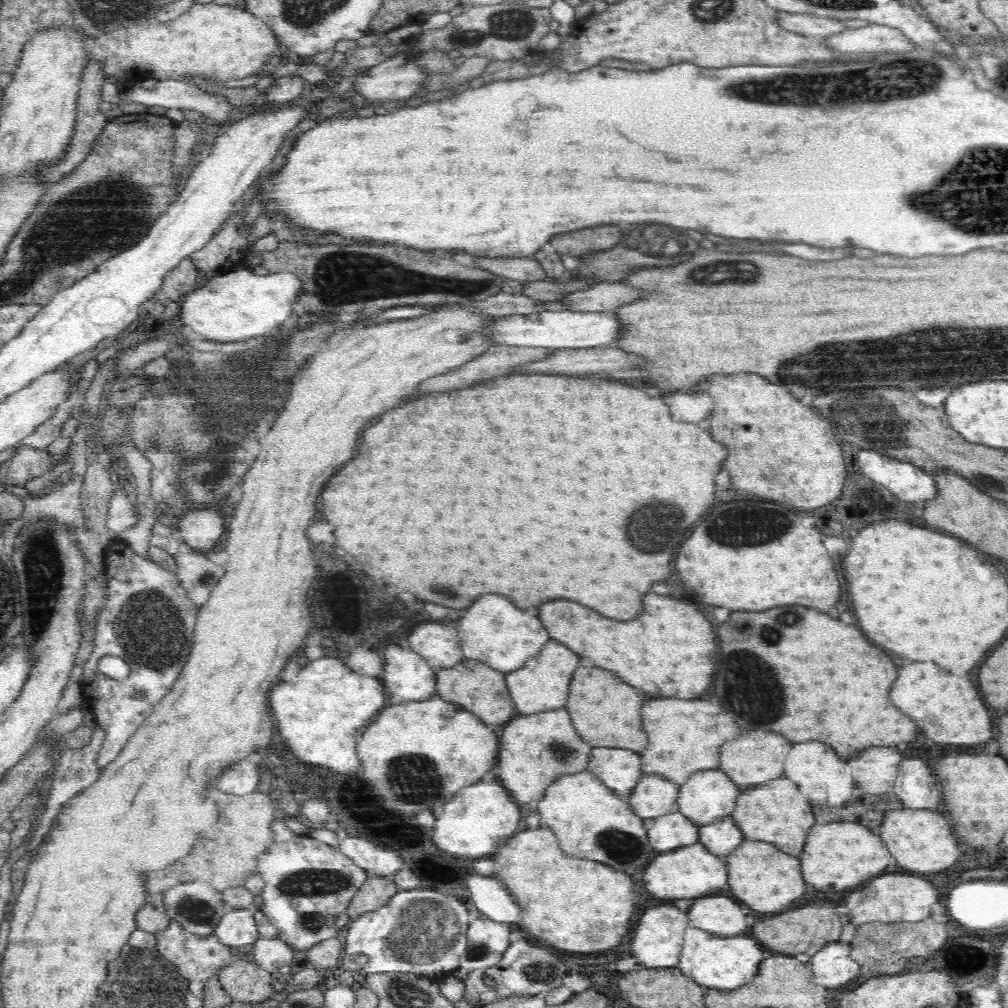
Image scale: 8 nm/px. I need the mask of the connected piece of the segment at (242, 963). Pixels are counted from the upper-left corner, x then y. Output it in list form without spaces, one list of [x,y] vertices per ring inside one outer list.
[[[243,955],[222,966],[216,976],[235,1005],[264,1002],[273,993],[271,973]]]

